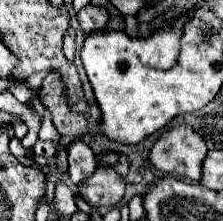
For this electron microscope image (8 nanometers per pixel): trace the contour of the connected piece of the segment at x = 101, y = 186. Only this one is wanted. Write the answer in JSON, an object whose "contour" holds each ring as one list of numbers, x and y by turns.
{"contour":[[99,165,91,177,79,185,79,195,91,205,117,205,125,193,123,179,109,167]]}

